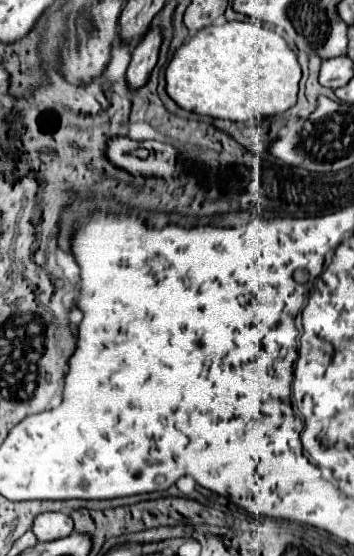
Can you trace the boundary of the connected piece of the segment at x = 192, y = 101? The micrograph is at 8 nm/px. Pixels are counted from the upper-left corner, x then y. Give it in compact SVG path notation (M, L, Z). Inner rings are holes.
M228 21L200 29L174 53L166 67L166 93L186 111L248 121L290 109L296 103L300 77L296 53L278 33L250 21Z

